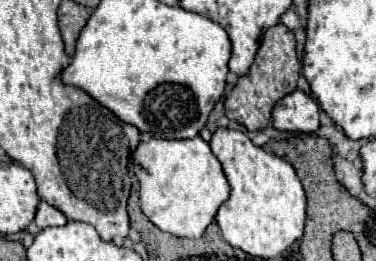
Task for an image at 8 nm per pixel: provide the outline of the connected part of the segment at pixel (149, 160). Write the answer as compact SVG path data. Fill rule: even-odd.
M202 137L194 139L150 139L138 143L134 155L134 173L140 183L142 213L162 231L176 237L198 239L214 221L220 205L230 197L230 183L220 161L212 155Z

